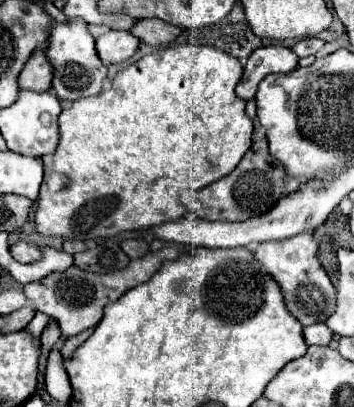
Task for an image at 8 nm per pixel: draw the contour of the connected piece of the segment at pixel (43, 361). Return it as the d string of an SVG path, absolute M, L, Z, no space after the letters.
M51 319L49 325L45 327L43 335L41 335L41 355L38 361L38 377L44 375L47 365L47 360L51 347L59 341L61 337L61 331L59 331L59 325Z

